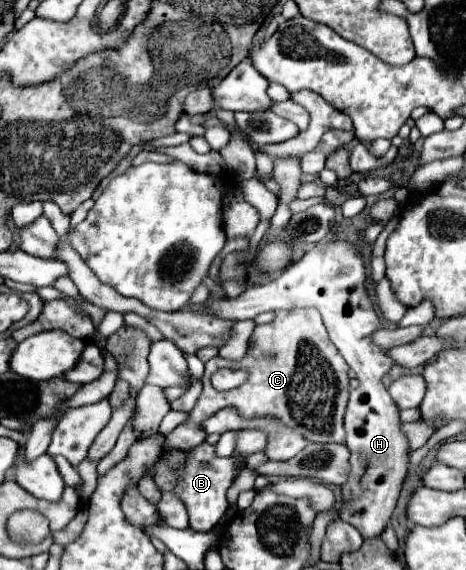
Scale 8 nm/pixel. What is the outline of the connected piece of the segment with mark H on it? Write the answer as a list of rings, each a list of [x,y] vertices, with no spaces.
[[[337,238],[309,248],[277,278],[247,288],[237,298],[201,304],[201,310],[195,312],[231,320],[249,320],[261,312],[279,308],[289,310],[313,306],[321,312],[331,342],[337,346],[339,354],[347,360],[361,382],[359,388],[351,390],[349,406],[345,412],[345,444],[351,450],[351,470],[347,474],[347,482],[339,486],[343,494],[339,518],[353,524],[363,538],[375,538],[389,524],[403,480],[407,476],[409,456],[413,450],[409,448],[409,440],[401,430],[401,410],[381,382],[381,378],[393,368],[393,362],[385,348],[371,342],[371,334],[381,330],[381,318],[377,316],[373,302],[365,290],[365,280],[365,262],[359,248],[351,240]]]

